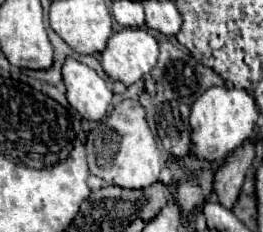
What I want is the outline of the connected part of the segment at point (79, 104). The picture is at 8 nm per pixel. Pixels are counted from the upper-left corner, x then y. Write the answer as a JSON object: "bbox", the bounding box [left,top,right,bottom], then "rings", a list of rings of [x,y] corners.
{"bbox":[61,57,113,121],"rings":[[[73,57],[65,59],[61,71],[69,105],[89,121],[103,119],[113,99],[107,83],[91,67],[75,61]]]}

